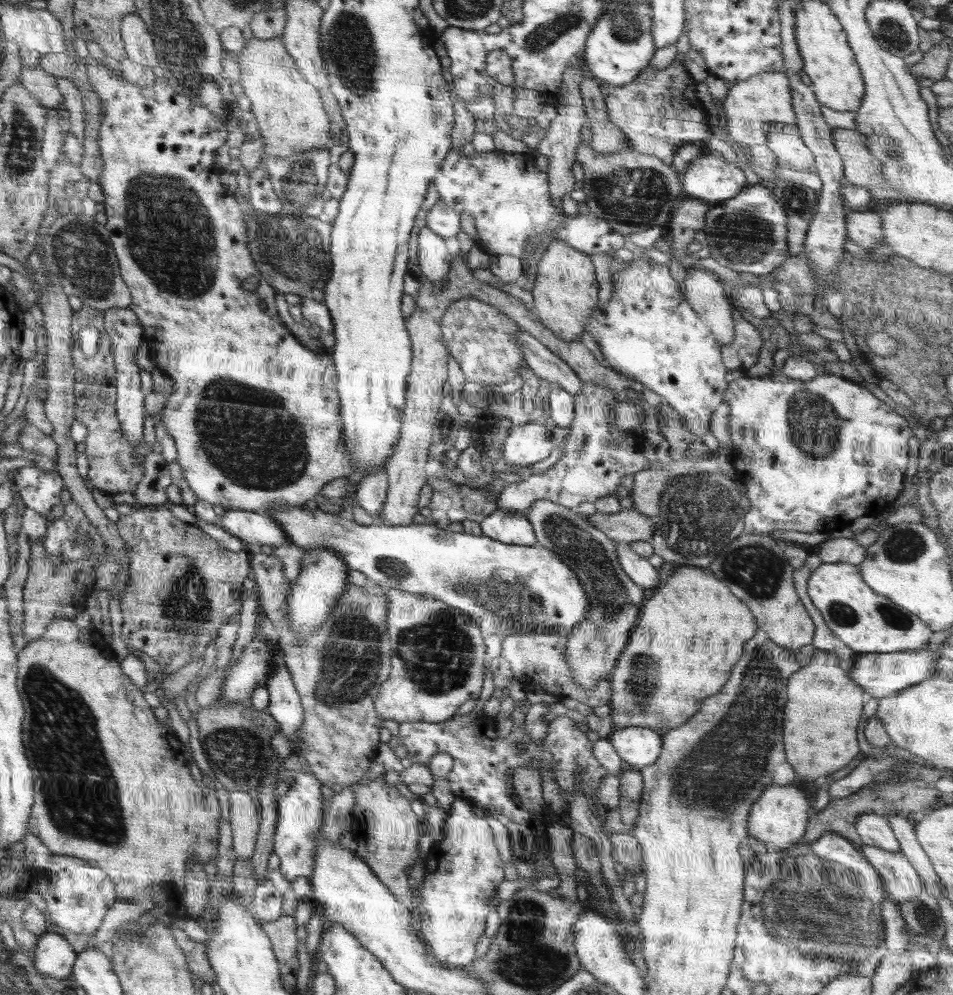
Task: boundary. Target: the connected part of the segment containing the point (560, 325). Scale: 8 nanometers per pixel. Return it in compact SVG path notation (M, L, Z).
M552 241L538 261L535 277L532 296L542 324L564 342L580 339L585 322L599 303L598 280L590 255L562 241Z

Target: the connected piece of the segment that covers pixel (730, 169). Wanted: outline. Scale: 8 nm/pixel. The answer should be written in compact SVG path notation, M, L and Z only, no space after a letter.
M701 154L700 158L692 160L685 171L680 173L681 186L684 193L691 198L706 201L711 205L734 198L745 186L749 186L744 174L744 168L728 164L719 154Z

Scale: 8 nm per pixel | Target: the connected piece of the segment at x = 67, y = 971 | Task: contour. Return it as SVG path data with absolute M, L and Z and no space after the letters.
M45 932L34 940L37 943L35 954L32 956L34 969L41 975L48 974L54 979L68 979L77 960L77 953L72 945L55 932Z

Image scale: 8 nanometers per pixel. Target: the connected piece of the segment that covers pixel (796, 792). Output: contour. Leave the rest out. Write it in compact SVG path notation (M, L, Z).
M792 784L786 786L772 785L766 787L754 801L747 822L748 834L764 842L769 849L785 849L800 840L807 831L811 812L808 797L802 786Z

